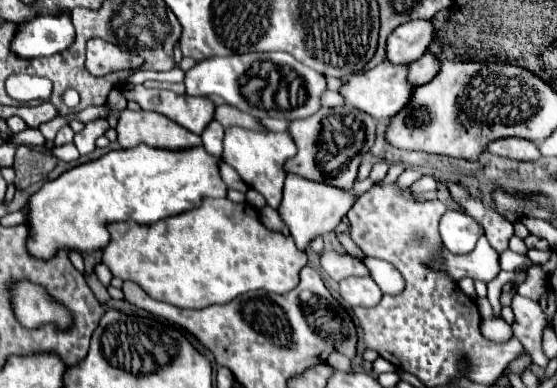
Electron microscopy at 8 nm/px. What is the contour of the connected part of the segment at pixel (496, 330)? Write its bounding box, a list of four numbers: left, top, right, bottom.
[482,319,512,341]

